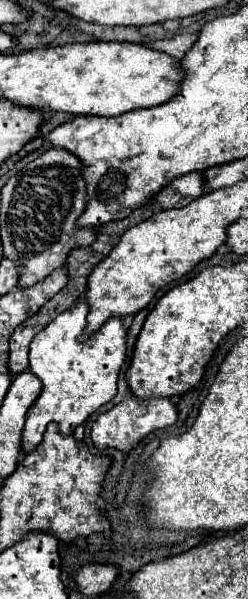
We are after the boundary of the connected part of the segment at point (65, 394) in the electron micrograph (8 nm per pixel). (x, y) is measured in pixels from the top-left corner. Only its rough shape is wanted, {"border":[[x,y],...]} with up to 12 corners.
{"border":[[79,300],[31,340],[43,390],[25,452],[49,422],[71,434],[117,394],[127,350],[113,316],[81,342]]}

